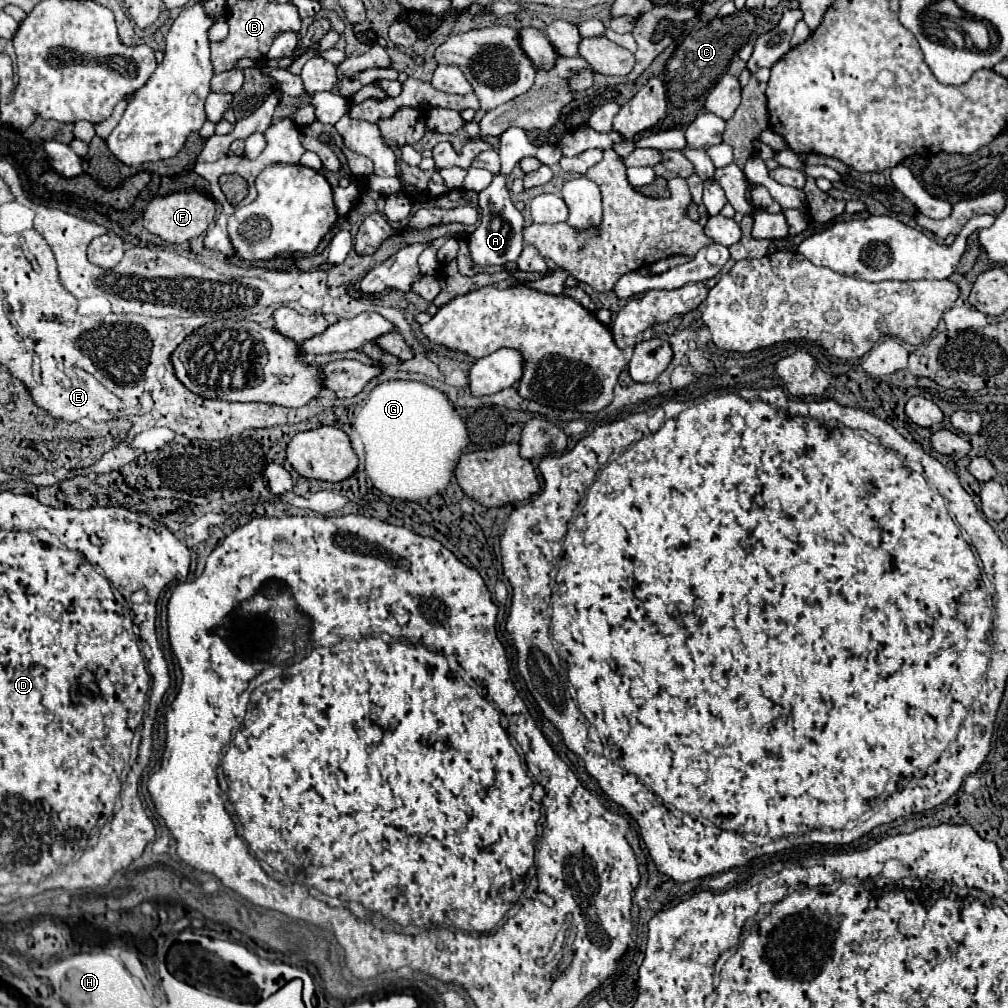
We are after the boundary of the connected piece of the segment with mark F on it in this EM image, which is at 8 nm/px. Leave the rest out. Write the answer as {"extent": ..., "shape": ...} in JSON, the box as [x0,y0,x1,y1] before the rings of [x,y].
{"extent":[142,190,216,244],"shape":[[[200,190],[192,192],[174,192],[168,196],[158,196],[146,204],[146,210],[142,212],[142,224],[148,232],[164,238],[170,244],[182,244],[188,242],[200,234],[204,234],[210,226],[210,222],[216,216],[216,200],[208,198]]]}

